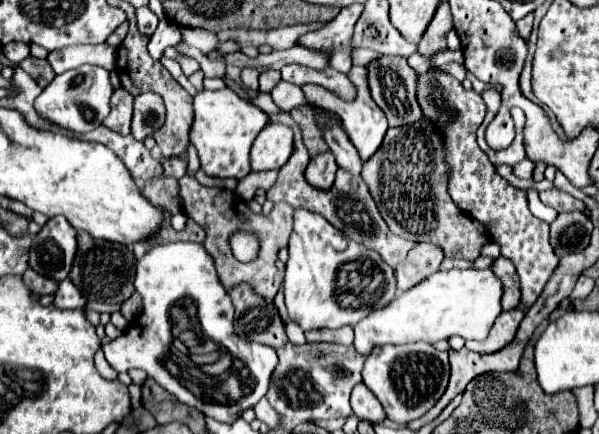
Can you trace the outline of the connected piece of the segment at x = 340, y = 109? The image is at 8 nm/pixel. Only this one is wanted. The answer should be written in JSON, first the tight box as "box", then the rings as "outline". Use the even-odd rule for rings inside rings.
{"box":[303,65,387,161],"outline":[[[353,65],[351,71],[349,71],[349,79],[353,81],[355,89],[357,89],[357,97],[353,101],[341,101],[339,97],[335,97],[333,91],[325,89],[325,87],[319,87],[319,85],[305,85],[303,87],[303,93],[309,101],[313,101],[315,105],[323,107],[323,109],[331,109],[335,111],[339,117],[341,117],[341,123],[343,123],[343,129],[345,133],[349,135],[351,143],[357,147],[359,155],[363,161],[367,161],[381,145],[383,137],[385,137],[385,129],[387,129],[387,117],[385,113],[377,107],[377,103],[371,101],[371,93],[369,93],[369,83],[367,83],[367,67],[357,67]]]}

